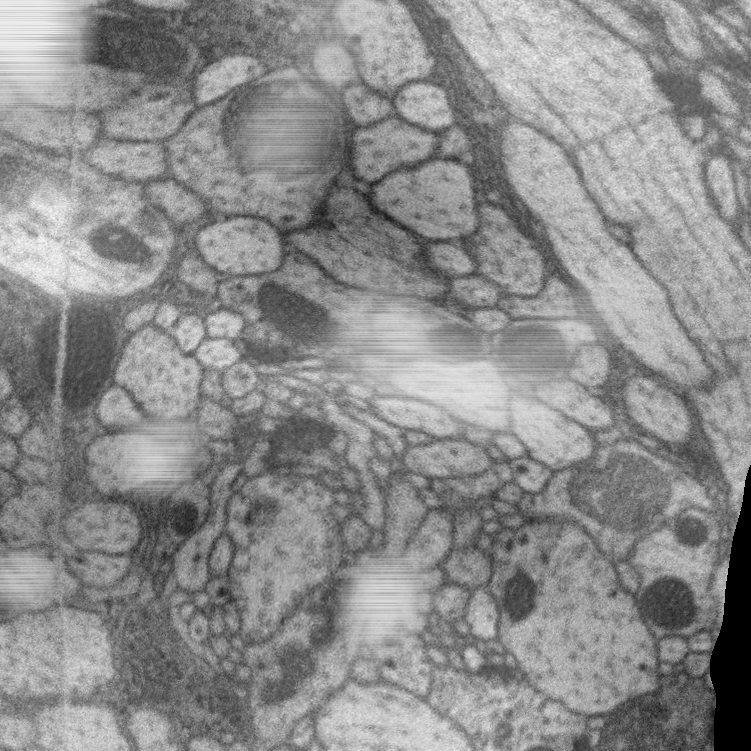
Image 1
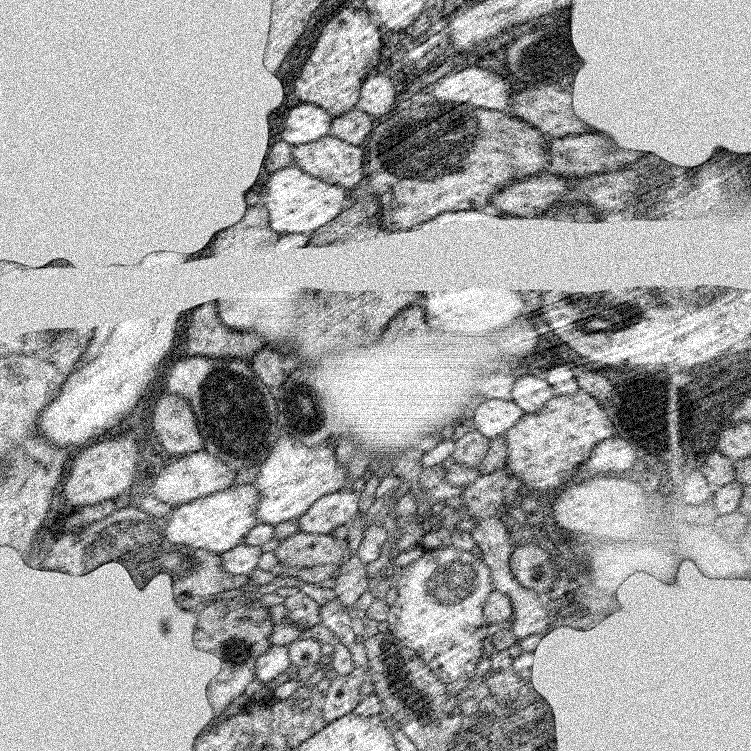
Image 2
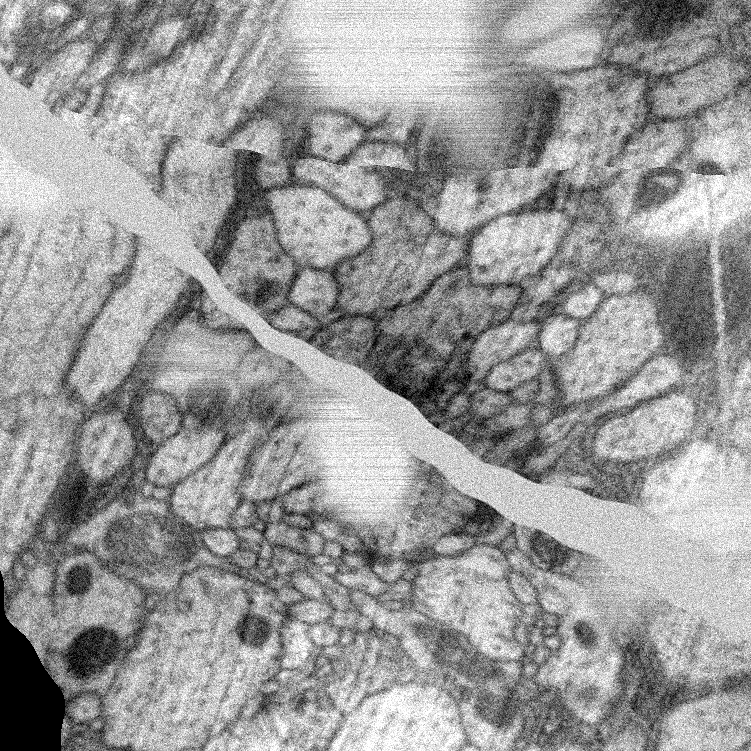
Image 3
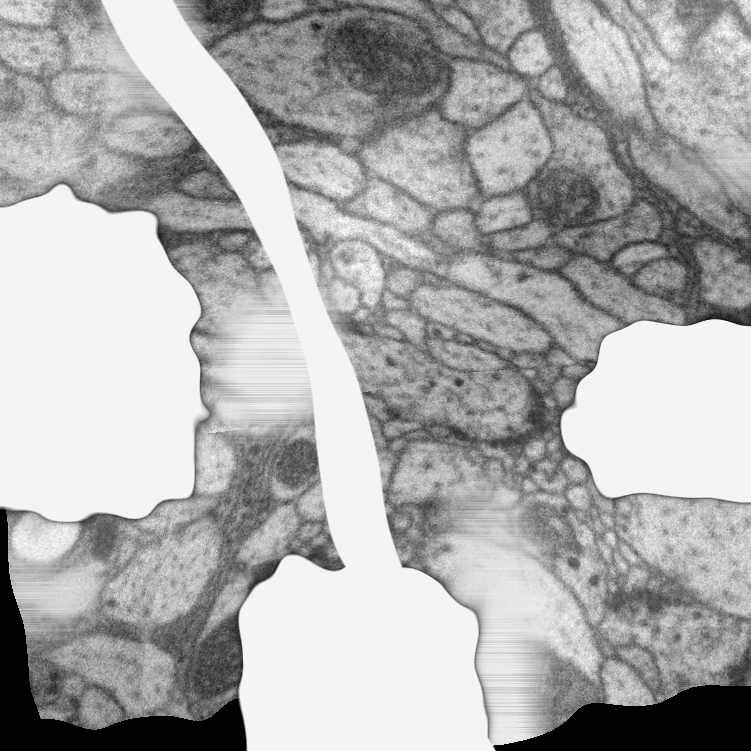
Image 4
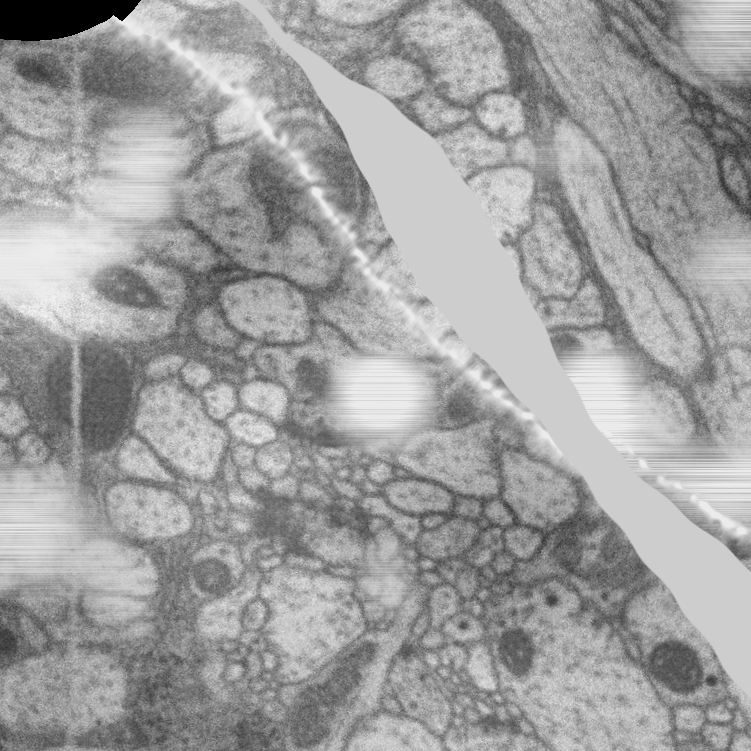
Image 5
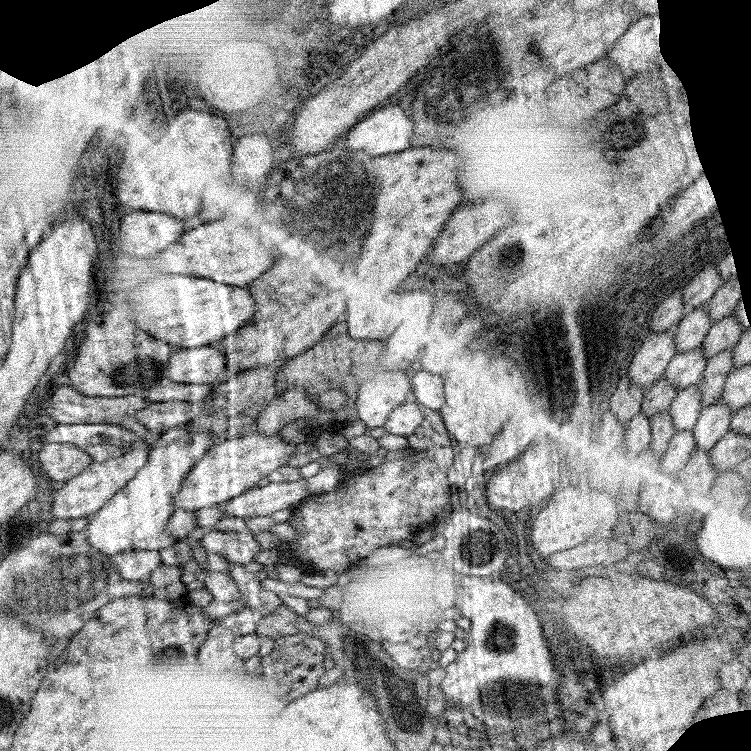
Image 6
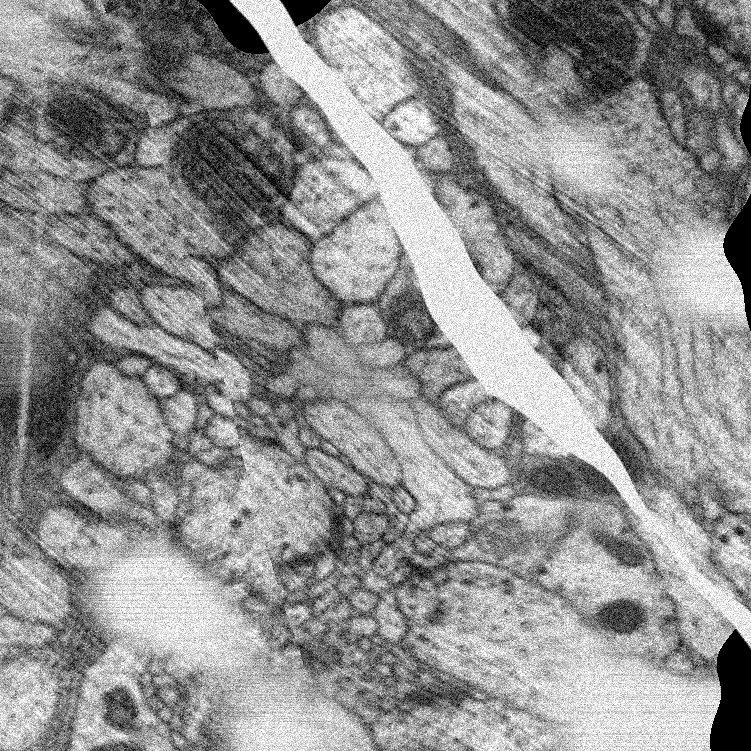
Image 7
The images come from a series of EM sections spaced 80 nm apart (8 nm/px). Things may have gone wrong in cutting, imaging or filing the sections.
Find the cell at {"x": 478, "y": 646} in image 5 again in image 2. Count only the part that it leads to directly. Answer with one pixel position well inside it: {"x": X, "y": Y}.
{"x": 271, "y": 662}

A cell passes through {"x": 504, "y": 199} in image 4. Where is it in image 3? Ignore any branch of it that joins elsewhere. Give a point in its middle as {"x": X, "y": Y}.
{"x": 312, "y": 289}

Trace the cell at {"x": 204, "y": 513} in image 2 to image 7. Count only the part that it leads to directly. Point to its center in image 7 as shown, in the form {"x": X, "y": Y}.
{"x": 442, "y": 496}

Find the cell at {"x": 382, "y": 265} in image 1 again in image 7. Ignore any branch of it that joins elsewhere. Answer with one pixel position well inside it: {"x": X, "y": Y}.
{"x": 275, "y": 274}

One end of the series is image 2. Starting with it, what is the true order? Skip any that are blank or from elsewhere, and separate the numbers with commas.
2, 1, 5, 3, 6, 7, 4

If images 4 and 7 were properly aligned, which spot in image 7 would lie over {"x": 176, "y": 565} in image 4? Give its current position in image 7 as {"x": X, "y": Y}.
{"x": 11, "y": 686}

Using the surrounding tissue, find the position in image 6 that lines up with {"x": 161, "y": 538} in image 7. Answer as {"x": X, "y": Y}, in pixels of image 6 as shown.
{"x": 463, "y": 497}

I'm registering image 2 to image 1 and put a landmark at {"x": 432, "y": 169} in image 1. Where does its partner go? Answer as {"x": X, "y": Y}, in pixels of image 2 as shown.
{"x": 303, "y": 175}

